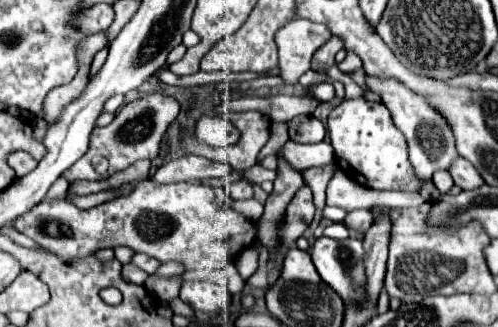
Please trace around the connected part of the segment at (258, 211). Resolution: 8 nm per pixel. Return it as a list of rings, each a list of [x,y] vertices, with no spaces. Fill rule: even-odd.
[[[229,198],[229,206],[235,208],[237,212],[241,212],[243,216],[247,216],[251,222],[257,222],[263,214],[263,206],[257,200],[233,200],[233,198]]]

